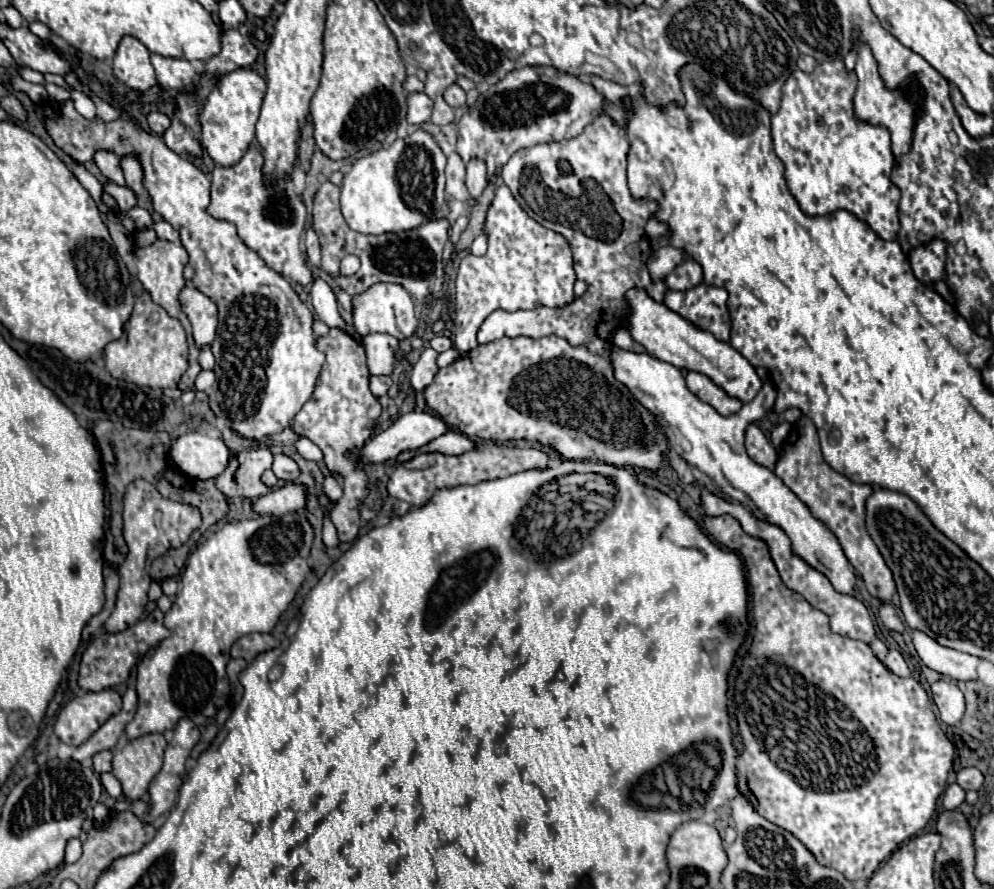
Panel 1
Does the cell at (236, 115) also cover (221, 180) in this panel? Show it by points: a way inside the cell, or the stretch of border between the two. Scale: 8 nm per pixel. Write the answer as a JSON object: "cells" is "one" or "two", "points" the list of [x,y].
{"cells":"two","points":[[215,165],[223,166],[226,168],[229,168],[230,166],[235,166],[244,157],[244,154],[246,154],[248,148],[255,142]]}

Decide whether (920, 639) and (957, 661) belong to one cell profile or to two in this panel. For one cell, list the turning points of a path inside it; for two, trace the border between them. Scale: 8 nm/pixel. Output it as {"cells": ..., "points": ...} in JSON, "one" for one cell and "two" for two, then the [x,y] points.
{"cells":"one","points":[[939,657]]}

